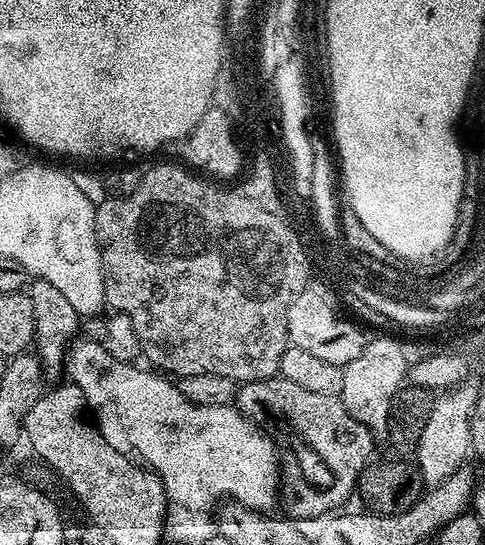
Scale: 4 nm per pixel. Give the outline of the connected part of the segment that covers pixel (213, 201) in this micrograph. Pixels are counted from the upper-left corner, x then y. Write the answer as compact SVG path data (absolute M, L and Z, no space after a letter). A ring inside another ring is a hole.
M173 164L177 165L155 165L151 170L148 168L135 191L111 195L106 198L108 201L98 202L95 210L95 237L99 240L99 254L103 264L103 295L106 304L112 305L111 309L115 313L124 313L129 317L134 330L137 331L137 338L140 339L142 356L146 359L148 357L152 361L150 364L164 374L174 375L179 379L193 375L225 375L225 379L233 379L236 383L264 381L274 377L279 373L279 364L289 346L287 312L293 299L297 299L297 295L301 295L301 291L308 288L310 281L307 280L311 277L311 261L307 258L307 249L303 246L302 239L295 234L295 221L290 215L290 208L284 196L277 187L278 178L275 175L269 175L267 167L251 165L245 180L239 179L227 184L214 176L203 178L196 175L182 164ZM275 203L279 205L279 209L269 213L262 213L258 206L275 209Z

